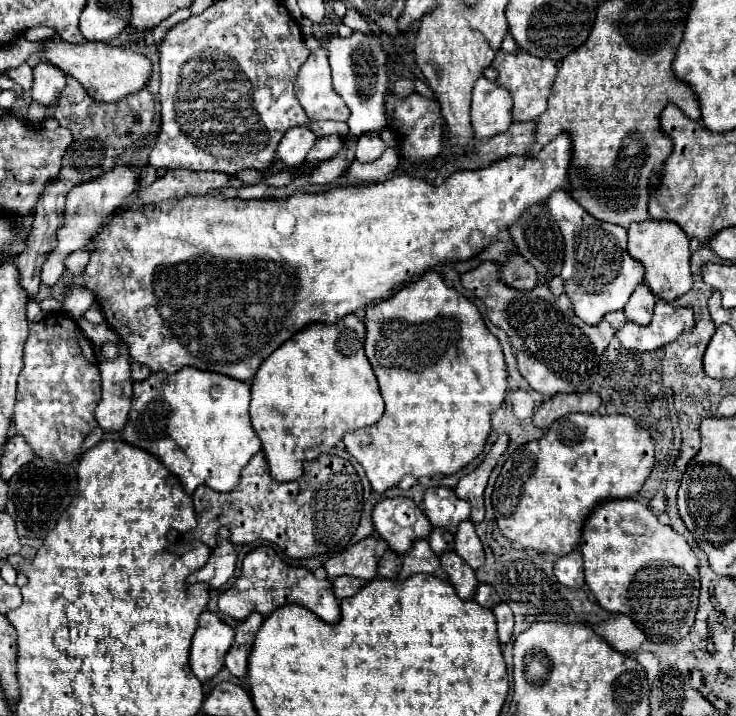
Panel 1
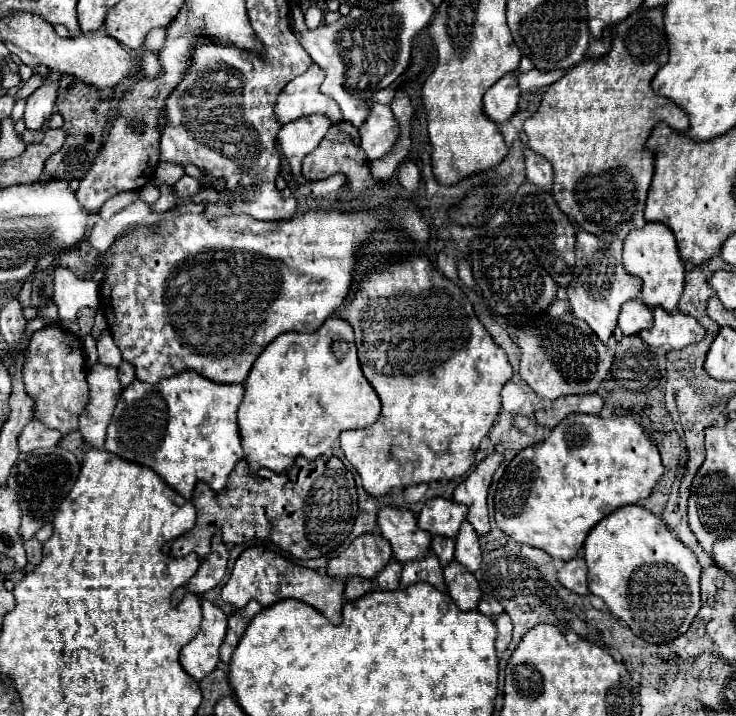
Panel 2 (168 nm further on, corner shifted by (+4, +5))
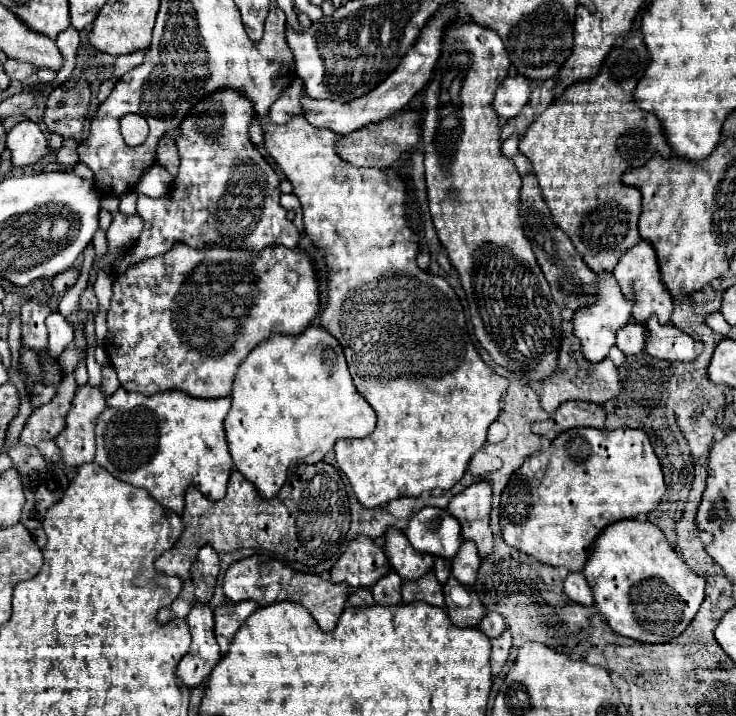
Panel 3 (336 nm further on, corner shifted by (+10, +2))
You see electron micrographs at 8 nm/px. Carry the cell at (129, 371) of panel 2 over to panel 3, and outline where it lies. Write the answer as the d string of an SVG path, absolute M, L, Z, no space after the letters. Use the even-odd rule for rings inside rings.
M103 365L103 381L101 381L101 391L105 393L105 397L113 395L119 389L119 379L115 375L115 369L111 365Z

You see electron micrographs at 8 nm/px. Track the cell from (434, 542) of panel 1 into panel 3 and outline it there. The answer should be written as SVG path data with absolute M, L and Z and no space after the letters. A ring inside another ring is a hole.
M437 557L437 559L435 559L435 567L433 567L433 571L435 571L439 583L443 585L443 583L451 577L451 561L449 561L449 559L441 559L441 557Z

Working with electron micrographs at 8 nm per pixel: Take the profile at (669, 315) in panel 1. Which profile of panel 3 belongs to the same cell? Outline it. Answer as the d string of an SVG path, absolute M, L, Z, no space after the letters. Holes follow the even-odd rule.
M657 317L649 319L649 339L645 351L657 359L665 361L693 361L701 351L703 343L691 339L687 333L679 331L675 325L659 325Z

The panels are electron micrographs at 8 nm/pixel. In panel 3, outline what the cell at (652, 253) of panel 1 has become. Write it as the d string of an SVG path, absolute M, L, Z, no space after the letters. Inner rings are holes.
M641 241L633 249L629 249L623 255L623 259L617 263L613 275L615 275L615 279L617 279L619 287L621 287L621 293L627 299L633 301L633 319L635 319L635 323L645 325L651 315L657 315L661 325L669 323L669 317L671 317L671 311L673 311L673 297L669 295L669 291L665 291L665 285L661 283L659 265L657 265L653 247L649 243Z

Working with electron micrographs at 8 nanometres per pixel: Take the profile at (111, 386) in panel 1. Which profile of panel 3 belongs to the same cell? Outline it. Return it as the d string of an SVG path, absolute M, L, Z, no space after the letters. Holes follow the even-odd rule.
M83 385L75 393L69 415L65 419L65 431L57 435L55 443L61 451L61 461L67 467L79 467L95 457L95 421L105 409L105 395L99 387Z

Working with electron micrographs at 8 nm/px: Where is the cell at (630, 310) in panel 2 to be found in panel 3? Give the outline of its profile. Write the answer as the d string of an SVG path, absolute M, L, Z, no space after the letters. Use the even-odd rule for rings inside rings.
M627 323L623 329L617 333L617 347L625 355L637 355L645 349L645 327L639 323Z

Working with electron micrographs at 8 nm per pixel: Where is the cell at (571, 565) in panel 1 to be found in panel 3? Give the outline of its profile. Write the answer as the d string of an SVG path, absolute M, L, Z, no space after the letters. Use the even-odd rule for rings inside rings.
M569 573L565 579L565 593L571 601L579 603L579 605L593 605L593 595L591 595L591 587L587 585L583 573Z

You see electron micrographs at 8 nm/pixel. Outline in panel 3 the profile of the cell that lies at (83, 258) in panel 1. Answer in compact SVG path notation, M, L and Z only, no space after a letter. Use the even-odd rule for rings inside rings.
M125 193L127 199L121 199L121 205L119 205L119 211L125 213L125 215L135 215L135 201L137 201L137 195L135 193Z

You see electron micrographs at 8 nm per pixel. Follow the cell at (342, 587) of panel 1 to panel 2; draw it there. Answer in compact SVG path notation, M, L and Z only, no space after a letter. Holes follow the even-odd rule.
M353 576L353 578L347 578L345 582L345 598L347 600L355 600L367 592L371 592L375 586L371 580L367 578L359 578L359 576Z

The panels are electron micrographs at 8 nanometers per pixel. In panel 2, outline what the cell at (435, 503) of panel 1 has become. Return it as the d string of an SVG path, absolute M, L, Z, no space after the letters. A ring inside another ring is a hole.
M429 498L419 512L419 526L433 536L455 538L459 524L467 516L465 504L455 504L447 498Z

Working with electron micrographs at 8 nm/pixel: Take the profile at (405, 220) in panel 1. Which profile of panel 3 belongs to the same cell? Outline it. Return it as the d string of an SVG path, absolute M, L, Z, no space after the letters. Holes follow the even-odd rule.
M175 243L171 251L167 251L161 257L147 259L145 263L139 263L131 269L125 271L125 275L117 277L113 281L113 299L111 299L111 309L107 315L107 337L105 337L105 353L109 357L109 363L117 371L119 383L125 391L135 391L143 395L153 395L153 393L163 393L163 391L183 391L193 397L201 399L217 399L217 397L227 397L231 393L233 377L241 361L251 353L253 347L257 347L261 341L269 339L271 335L299 335L305 331L305 327L315 319L319 313L319 293L317 293L317 277L315 269L309 261L309 257L301 249L287 249L287 247L267 247L259 257L255 257L249 251L237 251L229 247L209 247L209 249L191 249L185 247L183 243ZM297 273L295 283L289 281L289 277Z

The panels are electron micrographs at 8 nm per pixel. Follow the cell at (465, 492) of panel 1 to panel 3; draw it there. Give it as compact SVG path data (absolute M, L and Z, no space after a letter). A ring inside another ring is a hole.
M475 483L455 495L449 503L449 513L461 523L461 535L465 541L473 541L481 557L493 551L493 535L489 527L491 513L491 485Z

